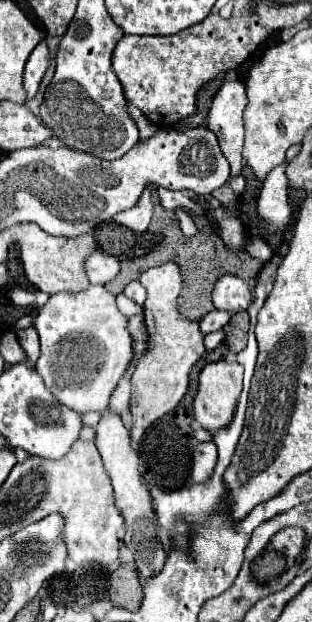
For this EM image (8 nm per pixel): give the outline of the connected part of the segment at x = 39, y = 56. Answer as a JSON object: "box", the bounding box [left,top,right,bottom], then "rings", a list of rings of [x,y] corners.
{"box":[23,41,49,99],"rings":[[[41,41],[41,43],[33,49],[33,53],[29,55],[29,61],[27,61],[27,65],[25,65],[23,83],[25,83],[25,89],[27,89],[29,99],[37,95],[39,83],[41,83],[41,79],[45,77],[47,67],[49,67],[49,45],[47,45],[47,41]]]}

